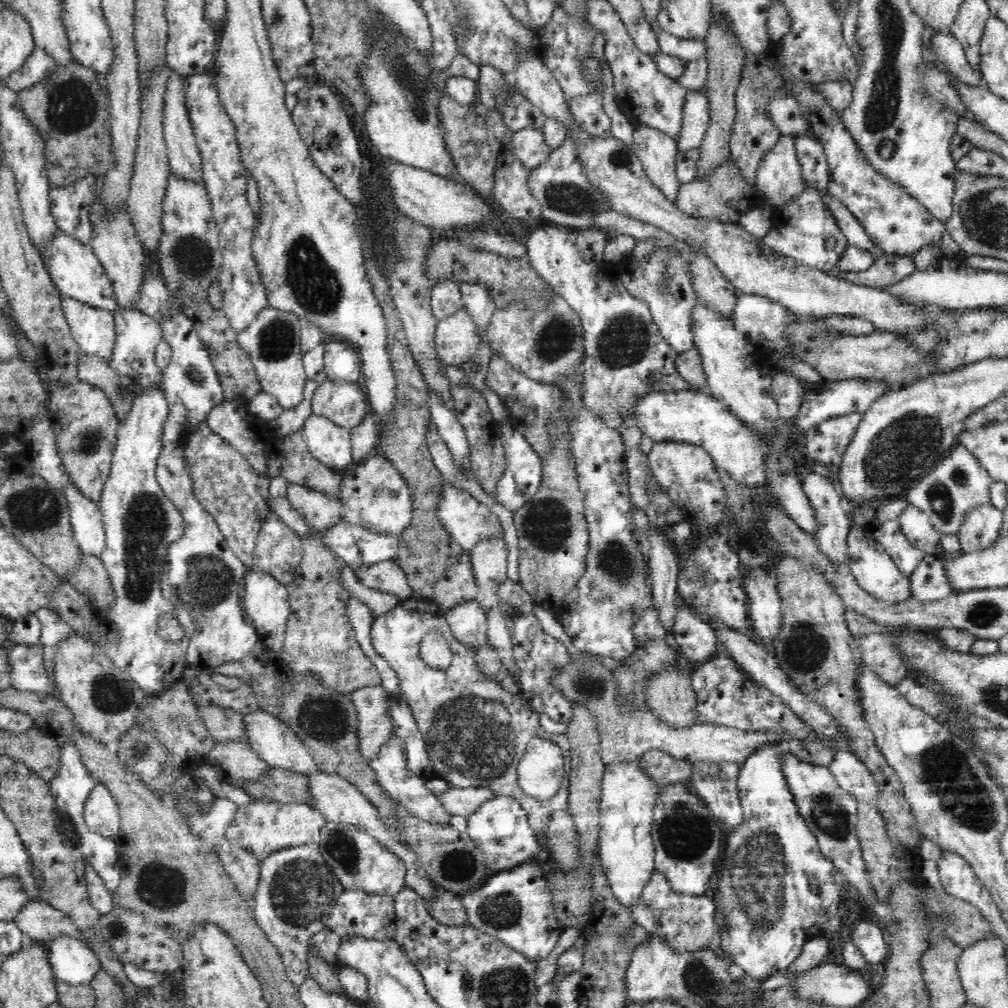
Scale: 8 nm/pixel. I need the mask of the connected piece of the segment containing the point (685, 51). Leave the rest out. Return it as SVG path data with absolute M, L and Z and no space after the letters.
M654 20L651 26L652 29L654 29L654 33L656 33L660 51L664 54L675 56L686 63L707 58L704 40L686 40L680 37L671 36L668 32L663 31L658 25L657 20Z

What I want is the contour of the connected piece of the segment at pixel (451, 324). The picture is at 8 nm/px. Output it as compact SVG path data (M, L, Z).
M465 308L438 321L435 349L444 364L461 366L468 363L480 346L478 327L472 325L470 313Z

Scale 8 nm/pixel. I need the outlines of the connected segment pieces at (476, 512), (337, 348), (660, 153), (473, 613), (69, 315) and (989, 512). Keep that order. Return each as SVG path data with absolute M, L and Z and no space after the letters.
M442 481L442 502L438 504L437 519L446 532L469 552L482 539L500 533L503 530L498 517L490 513L490 508L480 503L466 491Z
M331 340L324 352L327 379L334 381L361 382L362 361L356 344L344 340Z
M640 125L633 130L631 147L640 158L650 182L674 203L681 187L676 176L676 154L679 150L674 138L648 125Z
M476 599L454 605L445 617L456 641L476 648L488 644L486 613Z
M63 297L62 308L82 354L110 360L116 340L114 311L94 308L70 297Z
M992 502L984 504L964 516L964 524L958 530L958 538L964 553L990 548L1000 536L1004 513L997 510Z

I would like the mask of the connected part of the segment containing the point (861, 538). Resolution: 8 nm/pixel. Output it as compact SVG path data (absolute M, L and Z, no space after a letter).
M851 526L848 533L846 563L860 588L863 588L875 599L887 601L888 603L899 603L913 597L909 576L900 572L900 569L894 564L884 547L860 526Z

